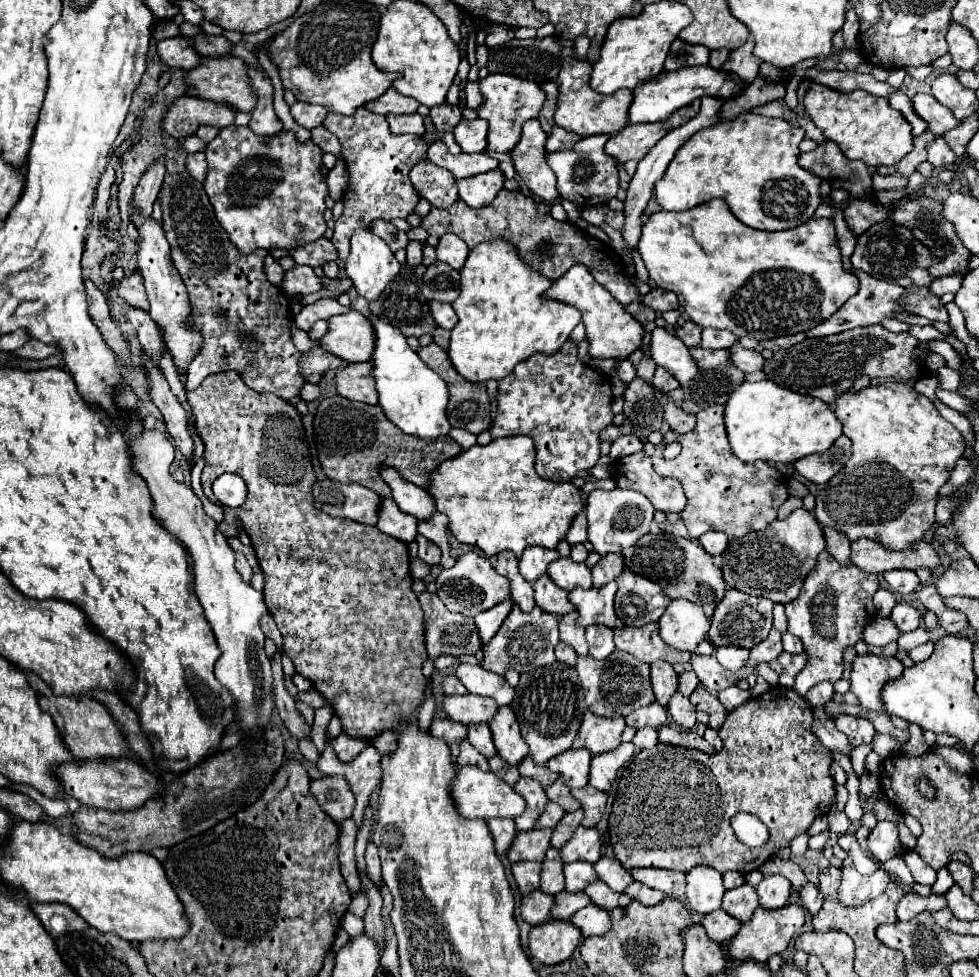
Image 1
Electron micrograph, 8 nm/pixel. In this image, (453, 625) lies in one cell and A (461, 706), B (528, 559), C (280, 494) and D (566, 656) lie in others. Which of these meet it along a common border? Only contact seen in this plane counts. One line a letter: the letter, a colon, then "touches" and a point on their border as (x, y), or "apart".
A: apart
B: apart
C: touches (425, 636)
D: apart

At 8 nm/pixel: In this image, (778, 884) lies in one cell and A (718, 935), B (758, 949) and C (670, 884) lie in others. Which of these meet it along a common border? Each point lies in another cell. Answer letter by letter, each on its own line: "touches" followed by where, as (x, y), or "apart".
A: apart
B: touches (772, 908)
C: apart

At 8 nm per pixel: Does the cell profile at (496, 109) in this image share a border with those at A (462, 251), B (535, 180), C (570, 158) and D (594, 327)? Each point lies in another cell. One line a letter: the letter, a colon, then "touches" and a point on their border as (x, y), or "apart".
A: apart
B: touches (521, 133)
C: apart
D: apart

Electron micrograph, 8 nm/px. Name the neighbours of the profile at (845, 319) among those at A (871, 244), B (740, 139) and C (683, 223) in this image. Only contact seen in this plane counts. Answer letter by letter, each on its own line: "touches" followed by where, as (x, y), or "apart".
A: touches (880, 279)
B: apart
C: touches (842, 305)

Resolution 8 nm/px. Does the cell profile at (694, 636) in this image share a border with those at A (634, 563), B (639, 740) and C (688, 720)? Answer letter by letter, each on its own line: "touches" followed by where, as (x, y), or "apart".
A: touches (693, 603)
B: apart
C: apart

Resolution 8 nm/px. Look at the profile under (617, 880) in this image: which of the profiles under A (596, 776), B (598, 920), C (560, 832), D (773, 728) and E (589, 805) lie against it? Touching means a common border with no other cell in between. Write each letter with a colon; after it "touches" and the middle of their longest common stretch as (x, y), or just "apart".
A: apart
B: apart
C: apart
D: touches (621, 863)
E: apart

